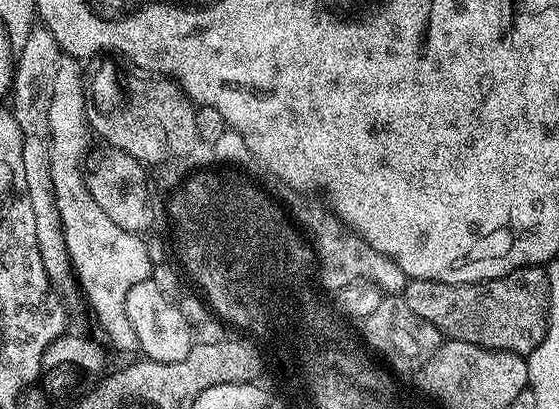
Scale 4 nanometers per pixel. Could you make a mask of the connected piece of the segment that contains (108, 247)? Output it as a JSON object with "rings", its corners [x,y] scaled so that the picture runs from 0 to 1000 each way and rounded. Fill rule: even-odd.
{"rings":[[[111,147],[106,186],[98,193],[98,235],[91,240],[88,396],[95,474],[134,687],[138,677],[147,711],[159,724],[159,746],[182,809],[195,822],[197,839],[216,863],[243,866],[245,812],[224,768],[224,733],[227,711],[234,711],[242,692],[268,685],[267,619],[247,572],[206,555],[206,545],[199,545],[199,535],[177,516],[152,455],[148,386],[163,355],[163,318],[159,286],[152,276],[156,208],[148,188],[145,198],[145,169],[138,159],[143,156],[136,147]]]}

